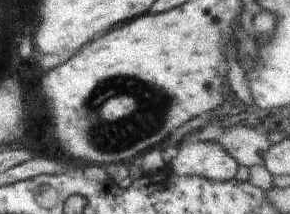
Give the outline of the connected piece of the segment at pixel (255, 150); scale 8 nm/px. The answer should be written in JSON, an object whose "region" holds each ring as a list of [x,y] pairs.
{"region":[[[246,126],[230,127],[217,143],[221,144],[234,160],[248,168],[264,165],[264,155],[273,145],[268,134]]]}

